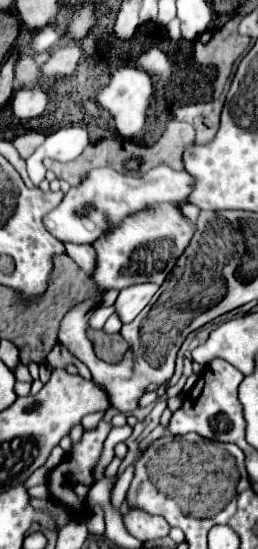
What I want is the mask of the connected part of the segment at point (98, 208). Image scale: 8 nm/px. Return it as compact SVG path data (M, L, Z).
M165 164L149 170L145 176L127 176L119 174L113 168L97 168L91 170L89 176L77 188L71 188L65 194L63 202L43 218L43 224L59 240L91 244L107 230L105 216L111 218L113 226L119 226L125 216L135 214L145 206L159 202L177 202L177 204L187 202L193 188L195 188L195 178L191 178L185 170L177 172Z

